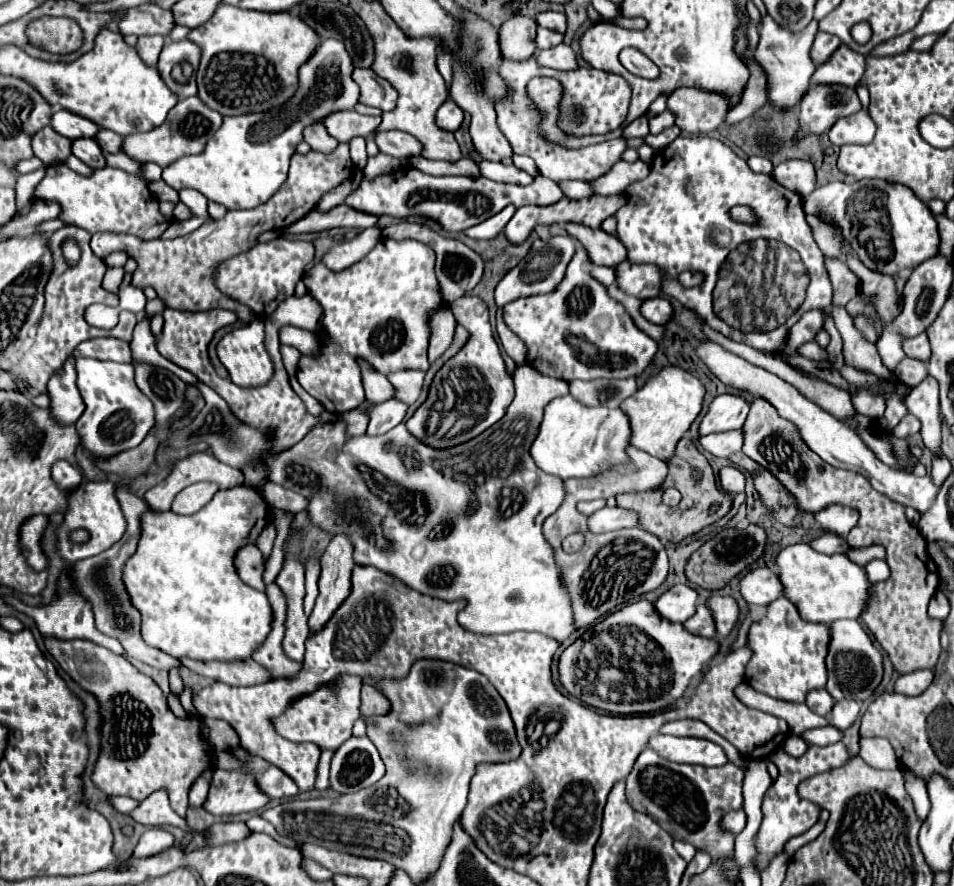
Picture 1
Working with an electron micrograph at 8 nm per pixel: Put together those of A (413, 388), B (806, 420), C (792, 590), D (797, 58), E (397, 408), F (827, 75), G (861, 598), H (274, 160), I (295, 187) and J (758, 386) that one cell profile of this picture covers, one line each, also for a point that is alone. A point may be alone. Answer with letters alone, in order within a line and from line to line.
A
B J
C G
D
E
F
H
I

